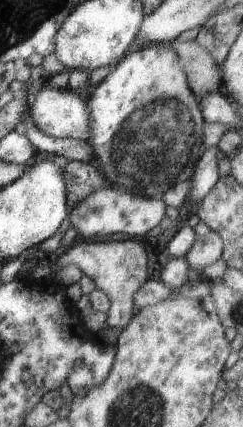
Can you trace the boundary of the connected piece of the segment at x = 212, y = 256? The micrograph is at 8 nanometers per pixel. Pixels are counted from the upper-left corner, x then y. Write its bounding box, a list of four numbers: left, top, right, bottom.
[186,223,224,270]

